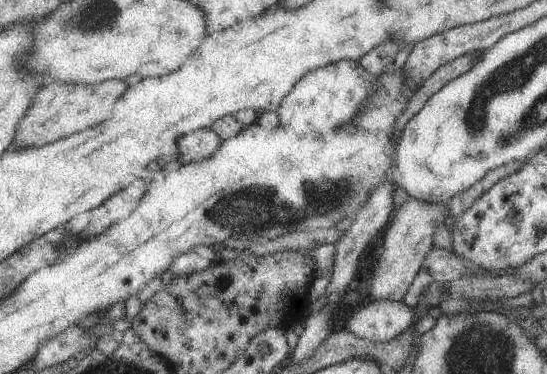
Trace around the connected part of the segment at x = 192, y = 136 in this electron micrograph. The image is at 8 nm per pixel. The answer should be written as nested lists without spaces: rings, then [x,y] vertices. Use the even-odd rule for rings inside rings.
[[[209,127],[194,130],[177,141],[179,156],[186,164],[210,158],[220,144],[222,141]]]

